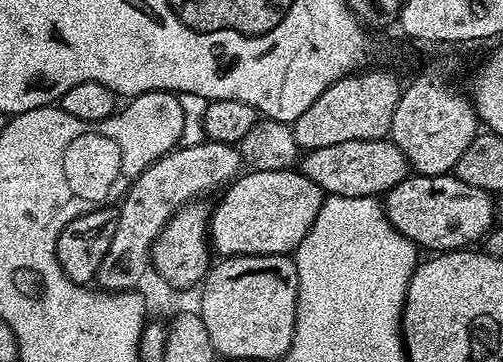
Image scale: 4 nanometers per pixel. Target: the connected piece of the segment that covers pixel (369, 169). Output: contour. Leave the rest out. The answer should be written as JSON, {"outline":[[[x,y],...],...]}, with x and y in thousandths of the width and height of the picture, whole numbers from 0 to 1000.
{"outline":[[[773,378],[748,387],[690,387],[684,398],[660,398],[652,409],[606,417],[596,436],[596,475],[654,541],[765,541],[817,478],[815,448],[787,409]]]}

